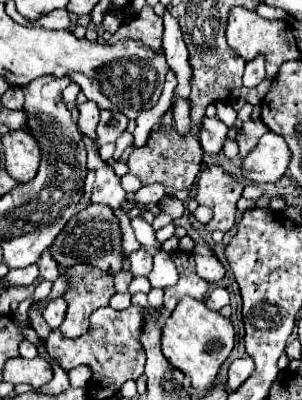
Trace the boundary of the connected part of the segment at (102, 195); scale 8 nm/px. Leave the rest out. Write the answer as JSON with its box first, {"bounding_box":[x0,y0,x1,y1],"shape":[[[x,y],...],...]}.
{"bounding_box":[85,140,125,210],"shape":[[[85,140],[85,146],[89,150],[87,152],[87,156],[89,156],[87,166],[89,168],[97,168],[97,172],[95,172],[95,184],[93,184],[93,190],[91,190],[91,202],[93,204],[101,202],[101,204],[111,206],[113,210],[119,210],[123,206],[123,200],[125,200],[125,190],[121,188],[119,178],[109,168],[109,164],[101,160],[99,152],[91,150],[91,144],[87,140]]]}

